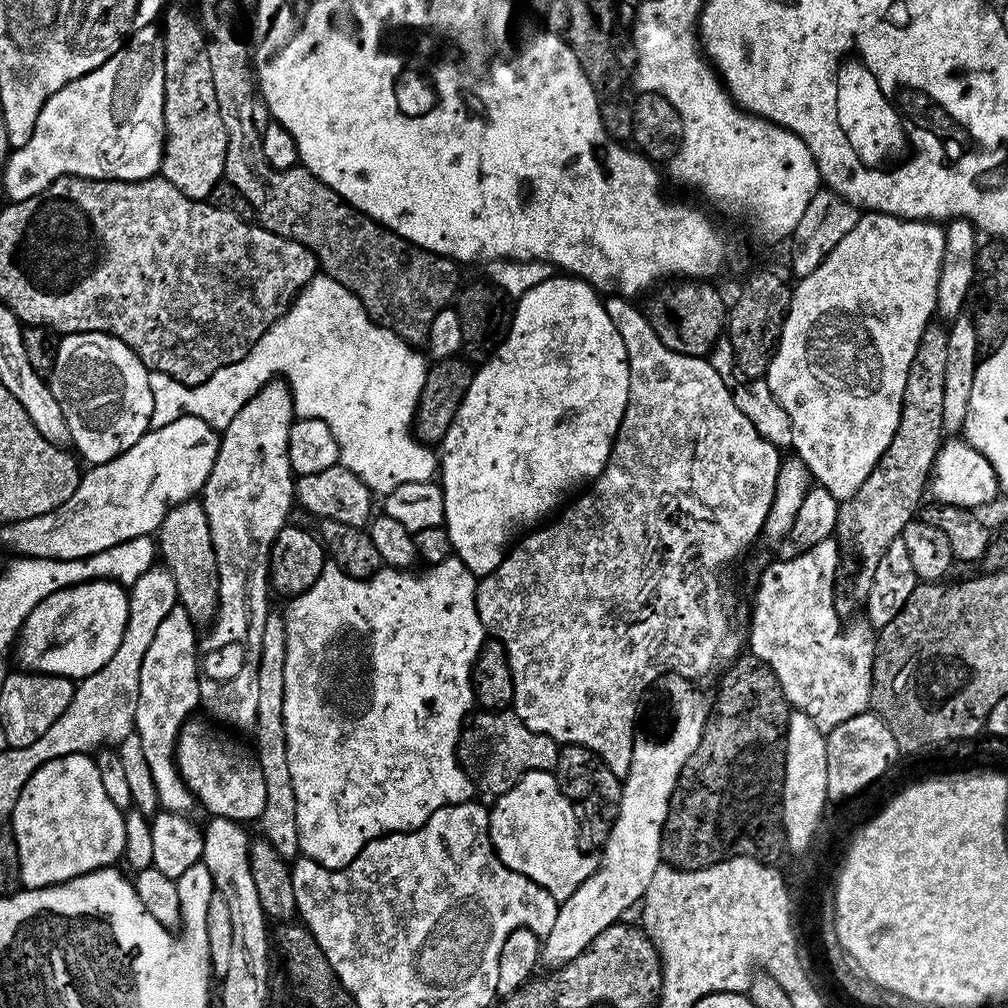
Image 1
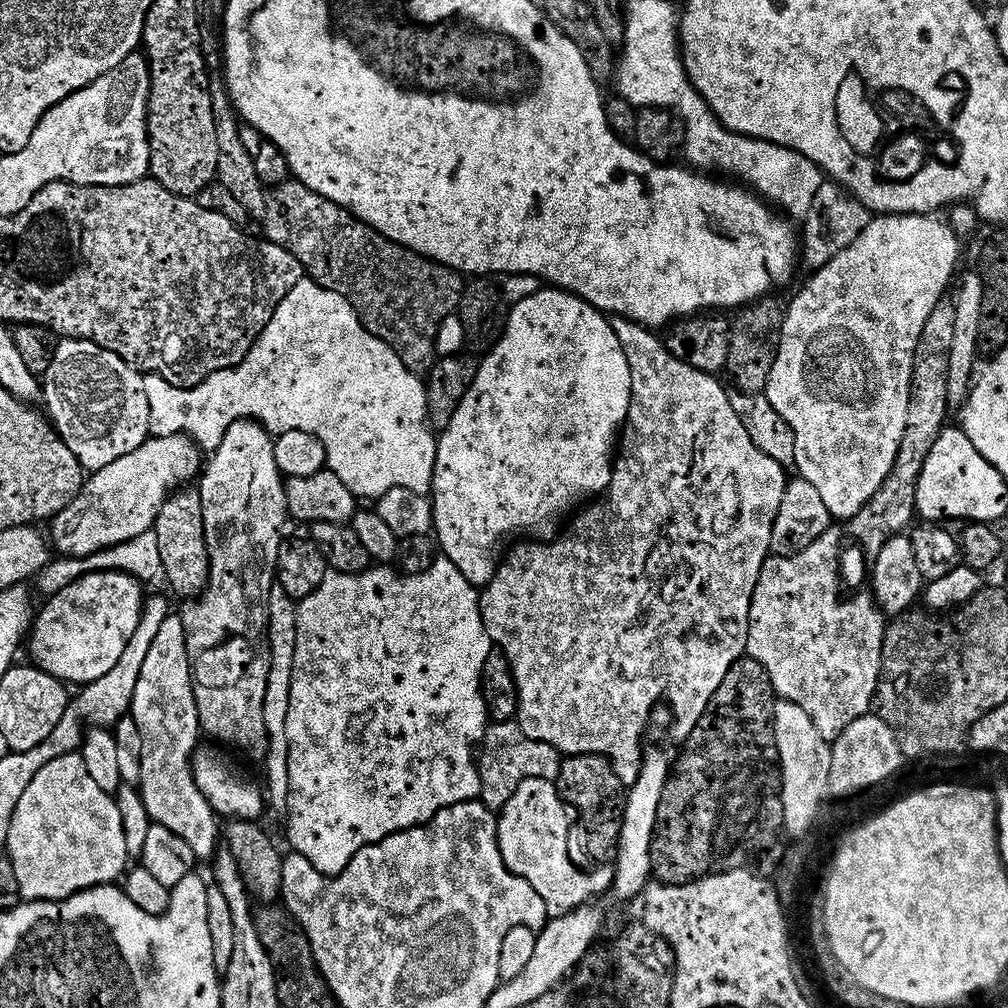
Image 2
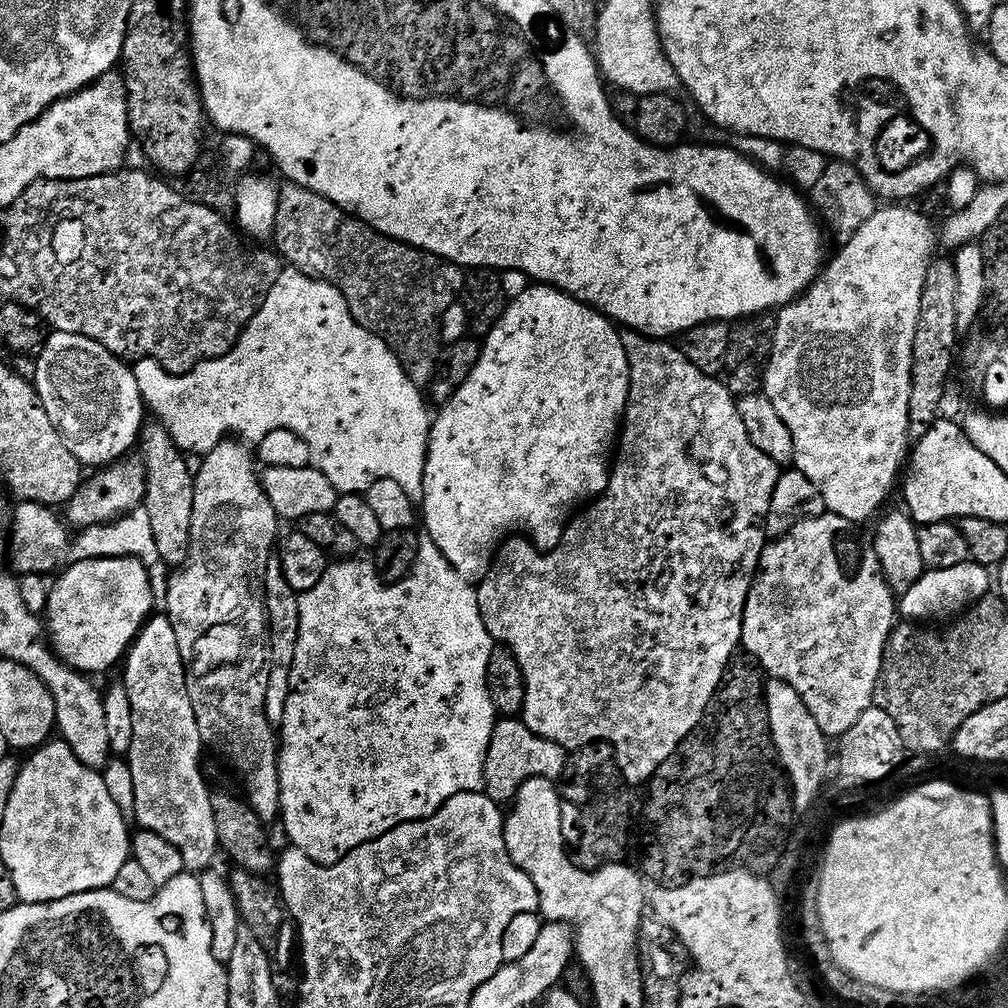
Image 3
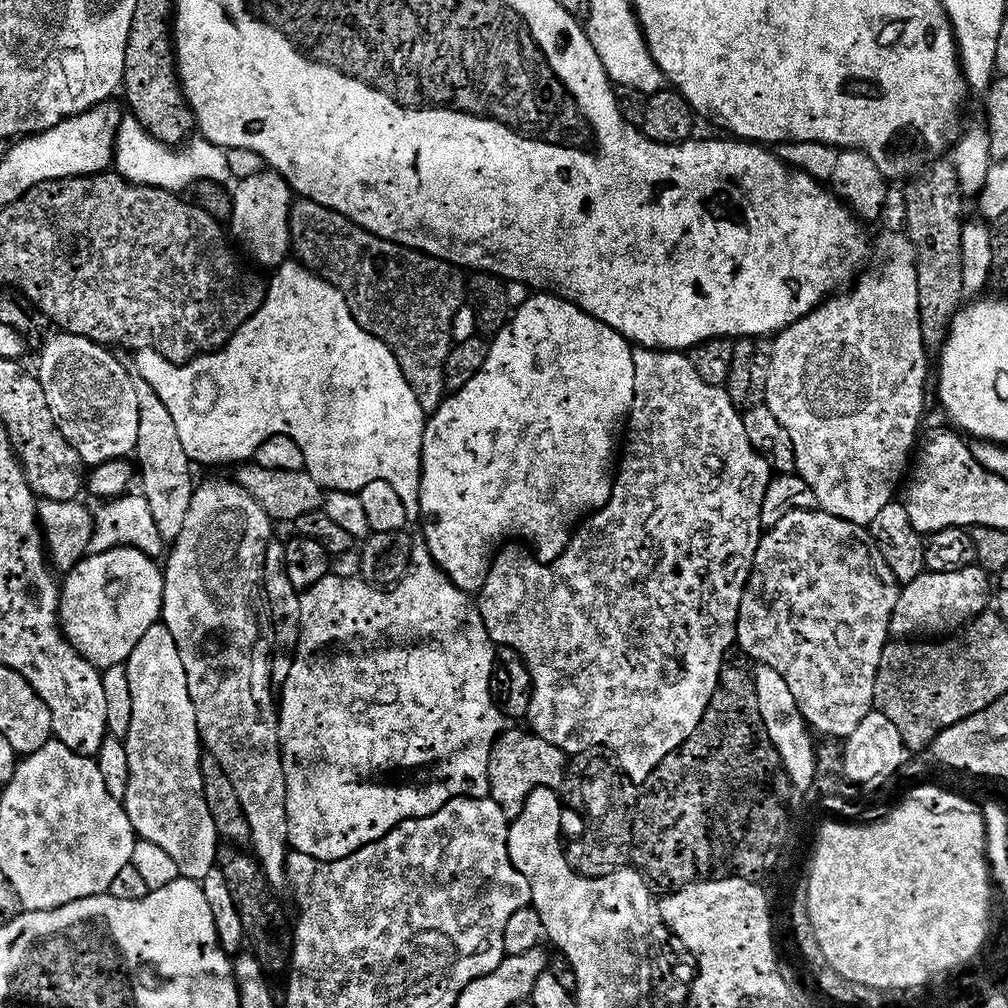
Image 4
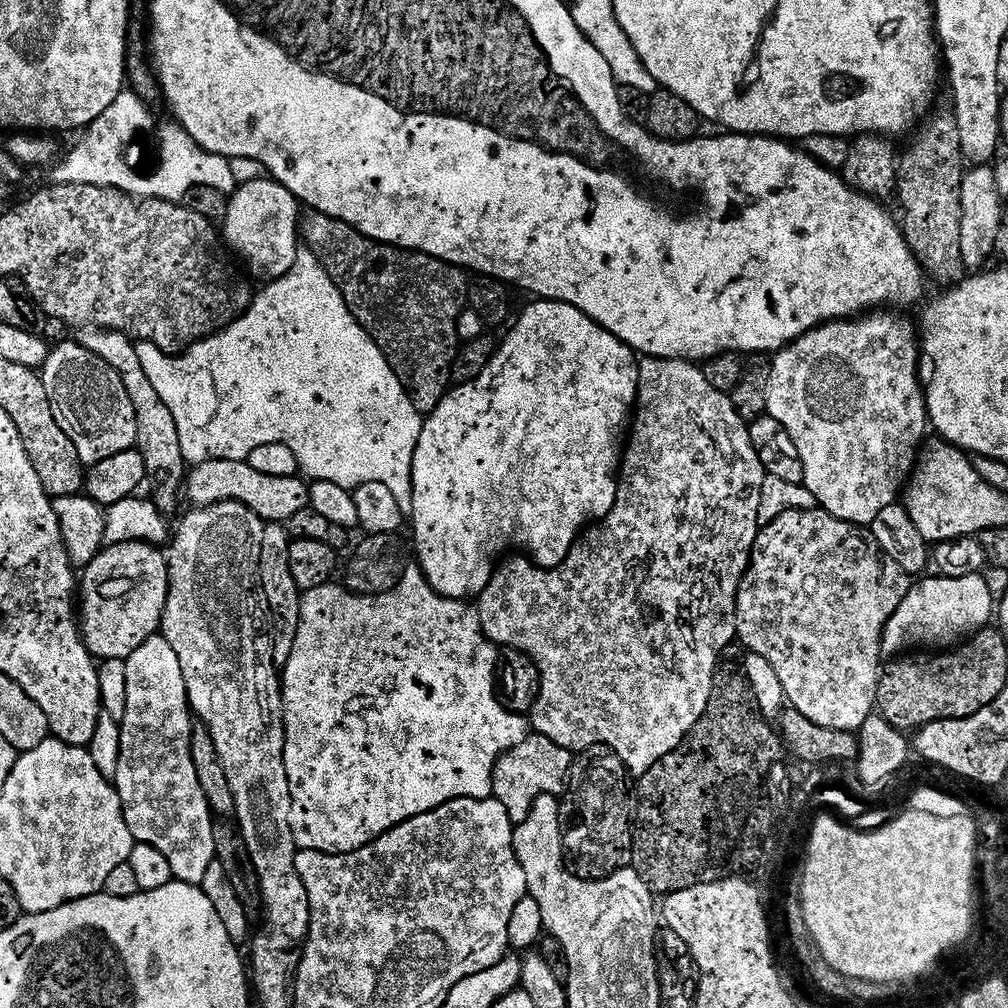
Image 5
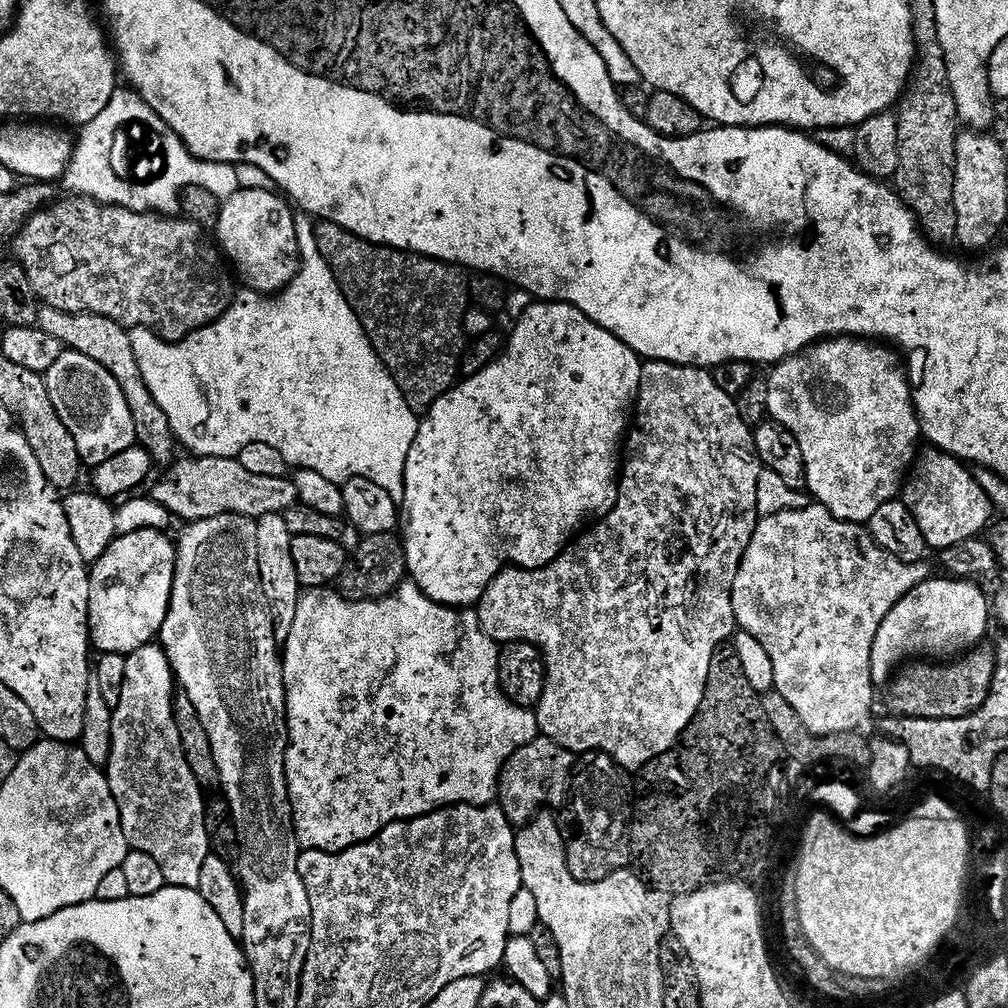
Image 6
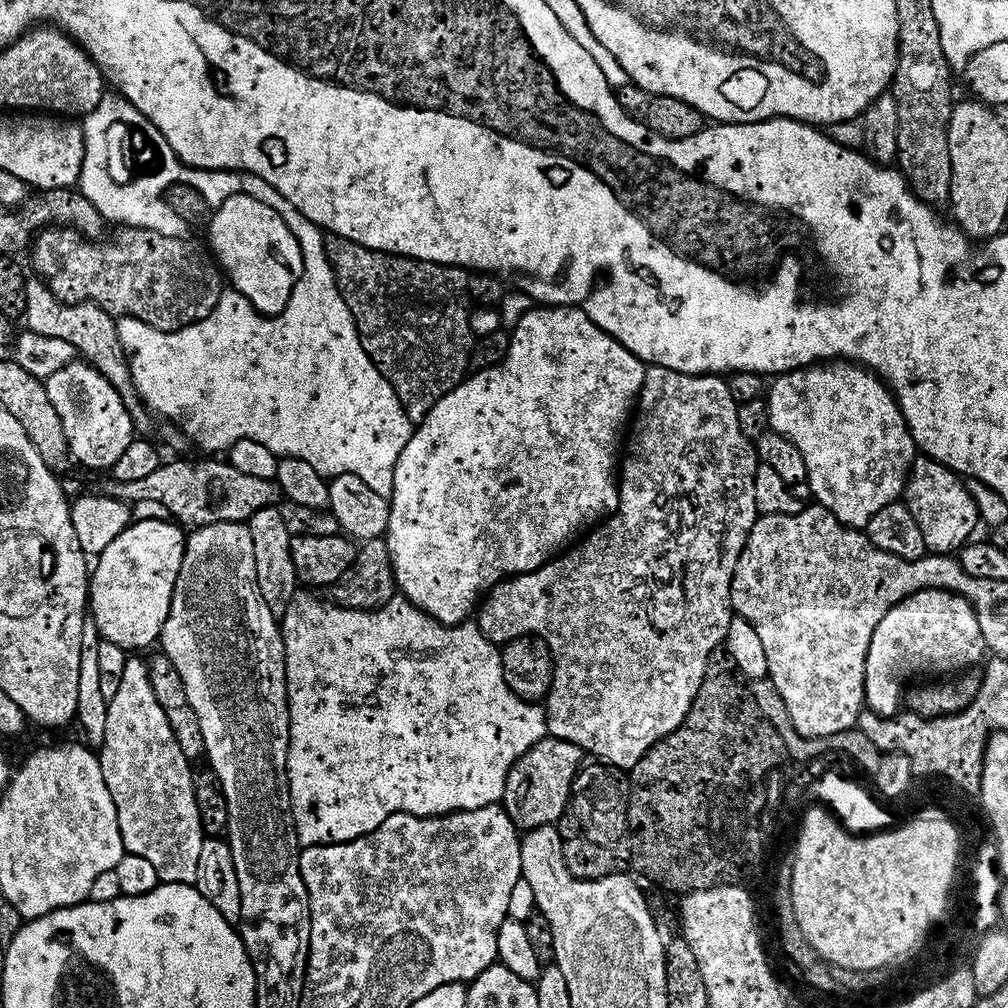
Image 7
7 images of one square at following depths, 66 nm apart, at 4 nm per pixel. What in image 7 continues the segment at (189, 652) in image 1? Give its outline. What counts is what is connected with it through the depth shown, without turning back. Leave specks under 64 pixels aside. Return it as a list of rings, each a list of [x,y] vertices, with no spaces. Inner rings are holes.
[[[129,659],[126,674],[122,674],[122,687],[118,689],[118,695],[108,702],[106,738],[98,755],[106,786],[110,786],[110,794],[118,810],[125,853],[146,858],[146,862],[158,870],[161,881],[195,885],[200,879],[199,858],[206,844],[196,797],[196,776],[192,772],[193,765],[186,754],[182,754],[182,746],[178,746],[178,738],[174,738],[170,721],[155,697],[149,665],[144,660]]]

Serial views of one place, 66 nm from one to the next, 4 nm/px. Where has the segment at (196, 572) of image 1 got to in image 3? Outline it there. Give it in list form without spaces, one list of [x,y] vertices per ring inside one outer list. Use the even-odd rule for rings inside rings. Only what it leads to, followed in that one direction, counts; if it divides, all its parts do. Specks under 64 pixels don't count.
[[[160,422],[145,423],[138,441],[139,451],[144,451],[142,463],[148,478],[146,507],[154,530],[158,554],[166,565],[182,566],[188,561],[188,547],[192,545],[192,519],[194,518],[194,490],[196,478],[188,469],[185,453],[174,442],[167,428]]]

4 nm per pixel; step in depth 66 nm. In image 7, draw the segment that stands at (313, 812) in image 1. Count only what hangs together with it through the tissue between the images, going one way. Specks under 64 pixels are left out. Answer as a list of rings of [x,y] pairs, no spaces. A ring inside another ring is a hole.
[[[308,590],[297,592],[293,604],[282,617],[288,674],[288,717],[292,720],[288,780],[294,782],[296,794],[328,796],[328,800],[332,800],[332,810],[348,810],[344,814],[350,814],[352,820],[352,840],[362,838],[354,844],[364,844],[364,840],[376,840],[376,836],[384,836],[384,826],[400,828],[404,820],[416,820],[410,814],[423,814],[426,819],[433,819],[450,816],[453,812],[473,812],[499,805],[504,799],[510,770],[531,748],[538,746],[548,736],[548,718],[540,704],[527,704],[512,693],[504,681],[504,671],[500,669],[501,649],[484,637],[479,623],[465,622],[455,626],[441,624],[406,598],[394,599],[377,612],[355,612],[327,599],[319,600],[311,594],[316,595]]]

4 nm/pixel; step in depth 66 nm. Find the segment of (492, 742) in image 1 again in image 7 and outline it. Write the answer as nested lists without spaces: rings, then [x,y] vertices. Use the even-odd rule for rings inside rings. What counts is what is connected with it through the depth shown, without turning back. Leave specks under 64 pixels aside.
[[[546,738],[534,746],[518,761],[510,770],[510,778],[506,782],[502,806],[508,811],[508,817],[514,822],[514,826],[521,833],[527,834],[539,828],[550,828],[559,825],[560,819],[565,819],[572,802],[572,787],[576,781],[576,775],[585,767],[586,754],[578,746],[574,746],[565,740]]]

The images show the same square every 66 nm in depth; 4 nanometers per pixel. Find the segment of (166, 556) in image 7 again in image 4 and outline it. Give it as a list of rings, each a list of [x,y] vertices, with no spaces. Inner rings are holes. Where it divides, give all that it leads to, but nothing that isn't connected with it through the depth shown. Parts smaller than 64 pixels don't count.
[[[109,548],[109,550],[104,553],[89,554],[84,557],[83,562],[78,566],[74,566],[72,571],[67,573],[62,580],[62,587],[60,590],[60,627],[64,629],[64,637],[72,643],[74,650],[78,650],[78,654],[82,654],[82,658],[86,658],[95,668],[101,670],[113,668],[116,664],[127,665],[130,654],[134,654],[134,646],[138,646],[138,642],[142,642],[142,637],[146,634],[146,630],[150,630],[150,626],[161,623],[163,611],[164,573],[161,565],[157,563],[153,557],[144,553],[140,548]]]

